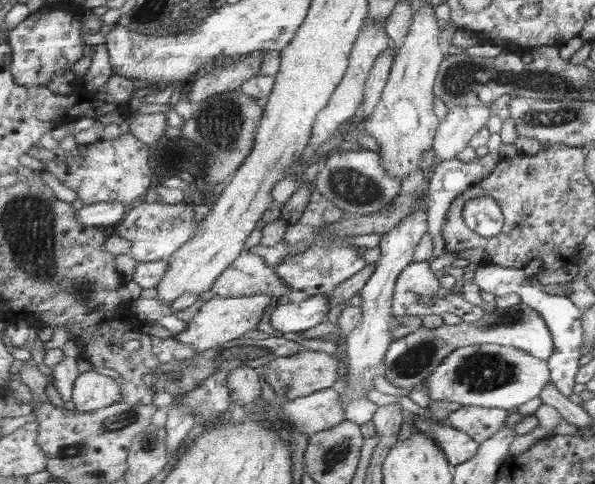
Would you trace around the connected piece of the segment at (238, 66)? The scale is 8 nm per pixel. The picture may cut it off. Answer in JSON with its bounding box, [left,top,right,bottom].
[188,52,266,107]

